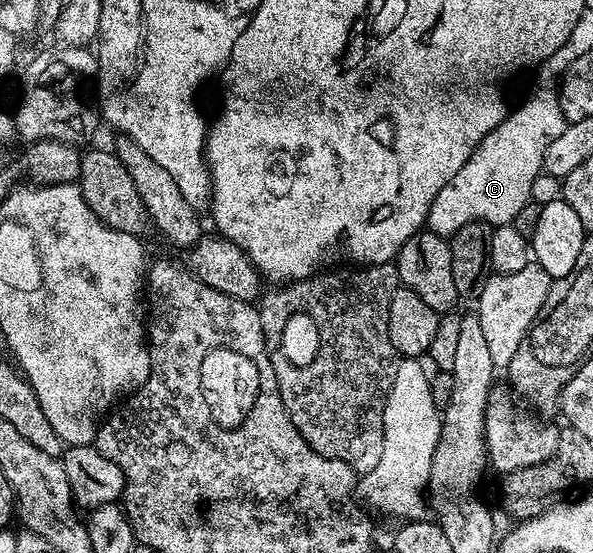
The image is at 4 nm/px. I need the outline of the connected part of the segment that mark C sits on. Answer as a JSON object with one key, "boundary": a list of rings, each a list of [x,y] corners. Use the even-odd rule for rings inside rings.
{"boundary":[[[556,86],[541,87],[534,95],[529,95],[521,104],[514,106],[509,114],[505,116],[503,122],[495,125],[491,133],[479,141],[477,148],[467,157],[463,169],[455,173],[452,183],[443,185],[435,197],[435,201],[429,210],[427,220],[428,230],[434,231],[437,235],[450,237],[456,233],[461,226],[478,221],[490,225],[509,225],[514,222],[513,218],[524,209],[529,203],[529,198],[533,195],[533,186],[537,183],[537,178],[542,178],[545,166],[545,154],[547,145],[563,133],[567,125],[563,109],[560,108],[560,94]]]}

